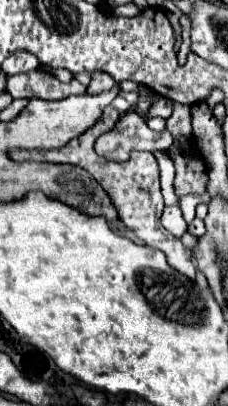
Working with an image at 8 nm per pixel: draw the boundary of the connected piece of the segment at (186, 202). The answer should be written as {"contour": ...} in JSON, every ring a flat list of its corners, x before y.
{"contour":[[204,194,204,196,182,196,180,208,182,208,182,214,184,214,186,224,190,224,190,222,194,220,194,208,196,208,196,204,200,204,200,202,208,202,208,200,210,200,208,194]]}

